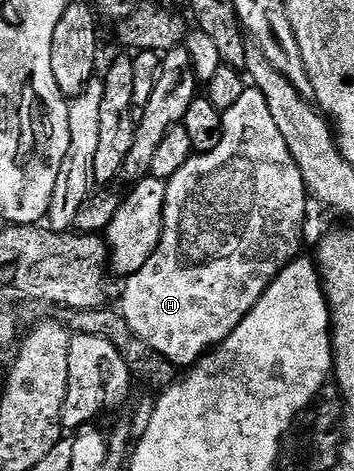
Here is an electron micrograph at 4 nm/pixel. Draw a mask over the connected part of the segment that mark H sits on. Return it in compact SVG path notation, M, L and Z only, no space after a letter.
M244 89L240 99L227 110L222 111L222 115L223 135L217 148L213 148L208 154L195 154L167 182L167 195L163 201L163 231L157 248L136 274L126 275L124 282L127 283L123 286L123 299L117 303L124 320L129 324L129 328L133 328L135 335L167 358L176 368L194 367L207 351L215 349L235 331L237 324L241 324L243 317L253 309L260 296L267 291L271 280L279 275L283 267L295 261L300 253L299 241L303 238L303 221L307 218L307 202L309 203L307 189L289 148L285 148L285 139L281 137L281 132L277 132L277 123L269 113L269 104L262 90Z

